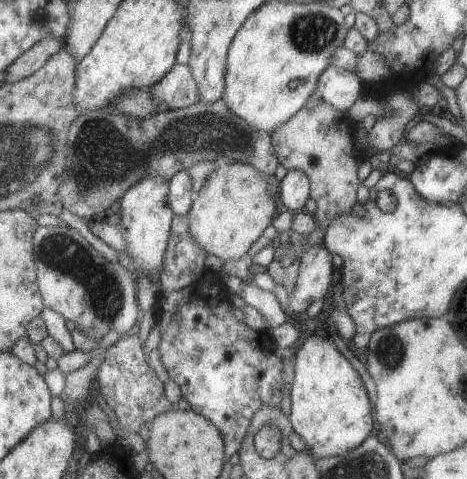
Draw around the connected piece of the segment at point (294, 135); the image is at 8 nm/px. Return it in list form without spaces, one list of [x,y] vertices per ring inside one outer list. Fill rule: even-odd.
[[[315,91],[285,124],[271,131],[271,144],[280,164],[286,169],[304,172],[311,183],[311,198],[317,203],[314,212],[318,225],[328,227],[339,213],[351,212],[355,206],[356,191],[362,184],[358,180],[358,155],[351,143],[353,130],[346,112],[338,111],[326,103]]]

